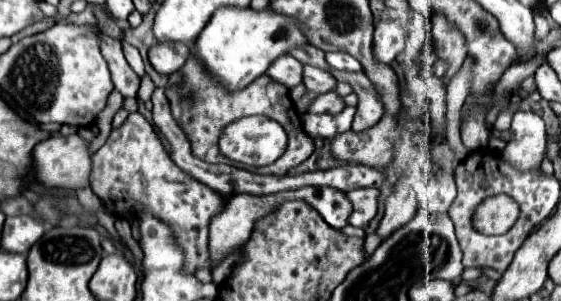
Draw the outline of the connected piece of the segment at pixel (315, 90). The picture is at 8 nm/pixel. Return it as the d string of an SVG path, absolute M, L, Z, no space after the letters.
M305 66L305 70L303 70L303 84L305 84L307 94L303 94L303 96L295 102L295 106L297 106L297 110L299 110L301 114L305 114L305 108L309 108L309 100L315 100L317 96L331 92L331 90L335 88L337 80L335 80L329 72L321 70L321 68Z

